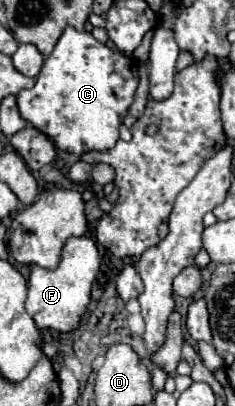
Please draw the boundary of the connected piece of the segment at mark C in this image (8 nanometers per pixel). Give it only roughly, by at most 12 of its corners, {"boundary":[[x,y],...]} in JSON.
{"boundary":[[68,26],[18,94],[58,150],[108,152],[138,66]]}

